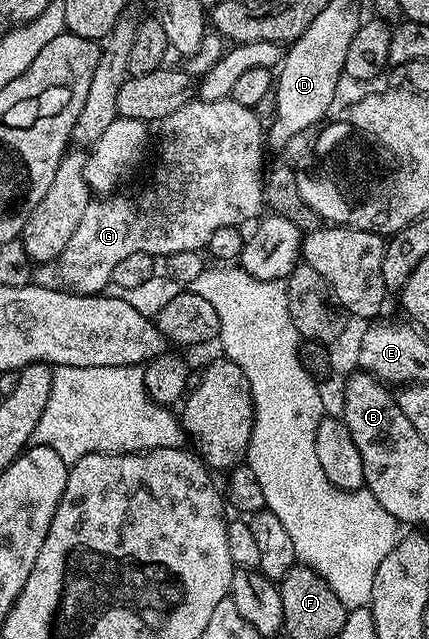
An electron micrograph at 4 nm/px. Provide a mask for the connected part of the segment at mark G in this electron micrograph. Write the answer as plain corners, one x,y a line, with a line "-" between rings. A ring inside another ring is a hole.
229,96
217,101
193,99
166,115
158,125
160,142
156,145
156,166
148,186
137,197
127,197
120,191
89,200
74,235
58,258
59,280
71,292
100,295
112,283
114,266
129,255
149,253
154,258
166,259
178,251
200,251
218,227
244,227
247,221
255,222
266,205
266,129
263,124
260,126
256,113
259,112
253,106
238,103

